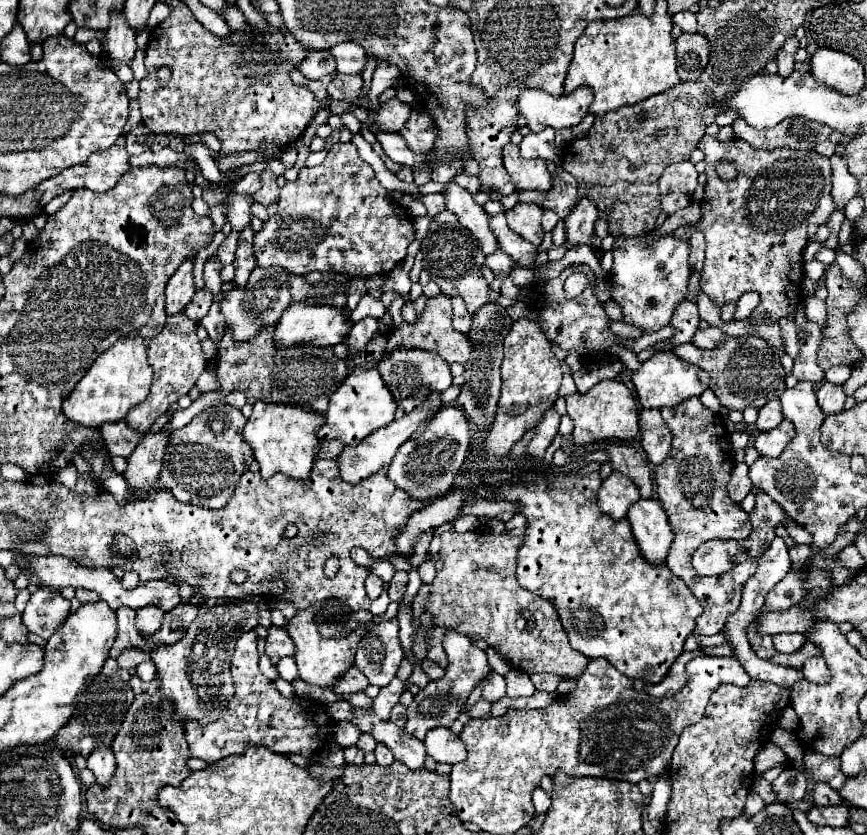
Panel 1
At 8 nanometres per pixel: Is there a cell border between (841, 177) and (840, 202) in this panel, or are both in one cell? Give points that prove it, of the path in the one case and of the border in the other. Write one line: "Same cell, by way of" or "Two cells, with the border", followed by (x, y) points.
Same cell, by way of (839, 190)

